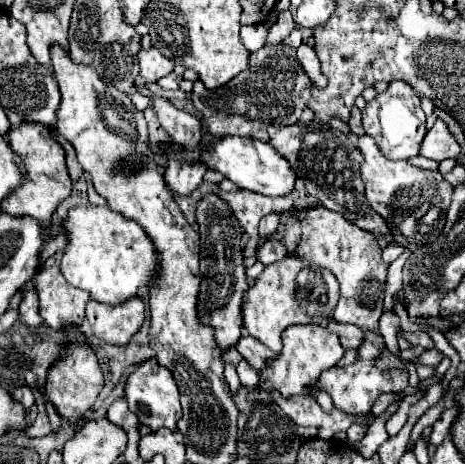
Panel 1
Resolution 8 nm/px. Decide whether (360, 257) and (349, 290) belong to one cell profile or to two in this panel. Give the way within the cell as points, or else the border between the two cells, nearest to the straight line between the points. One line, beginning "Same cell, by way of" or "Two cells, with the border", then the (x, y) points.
Same cell, by way of (351, 273)

